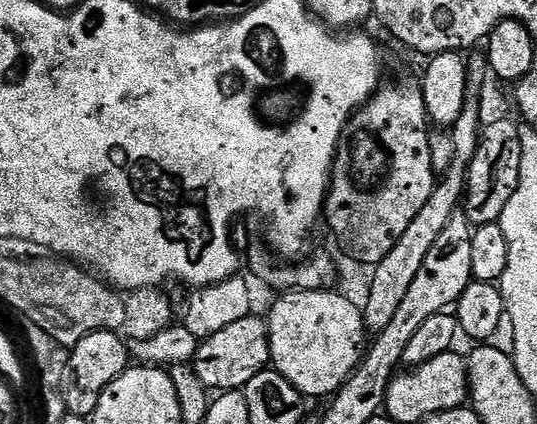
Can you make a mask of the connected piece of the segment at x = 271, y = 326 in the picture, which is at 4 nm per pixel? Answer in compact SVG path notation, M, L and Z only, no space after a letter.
M331 288L293 290L280 293L276 298L279 299L272 304L271 314L266 315L270 365L308 399L326 399L334 395L363 360L365 327L362 309L354 307Z

